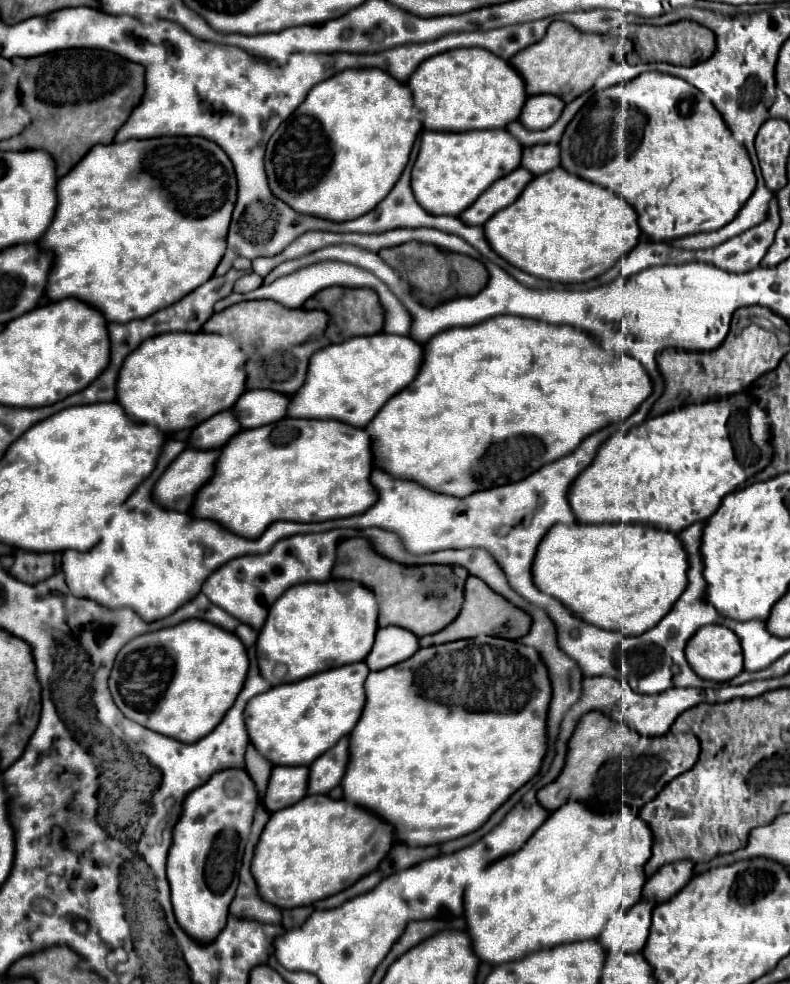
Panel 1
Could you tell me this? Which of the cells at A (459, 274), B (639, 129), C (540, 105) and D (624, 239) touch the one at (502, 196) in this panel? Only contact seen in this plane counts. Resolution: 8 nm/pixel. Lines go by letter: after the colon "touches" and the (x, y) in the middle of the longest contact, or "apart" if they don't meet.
A: apart
B: apart
C: apart
D: touches (510, 203)

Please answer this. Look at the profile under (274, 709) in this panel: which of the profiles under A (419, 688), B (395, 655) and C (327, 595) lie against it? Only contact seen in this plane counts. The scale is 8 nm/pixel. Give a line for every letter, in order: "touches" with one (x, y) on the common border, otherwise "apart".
A: touches (364, 705)
B: touches (367, 665)
C: touches (318, 673)

